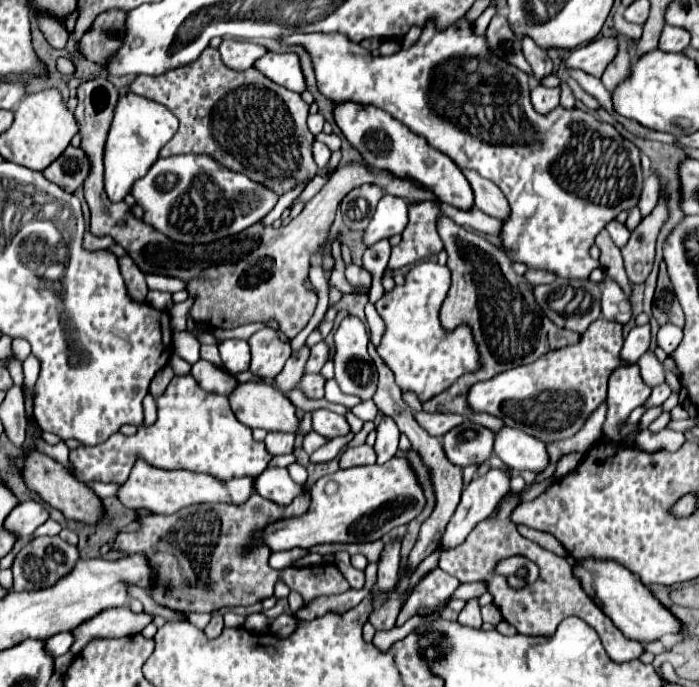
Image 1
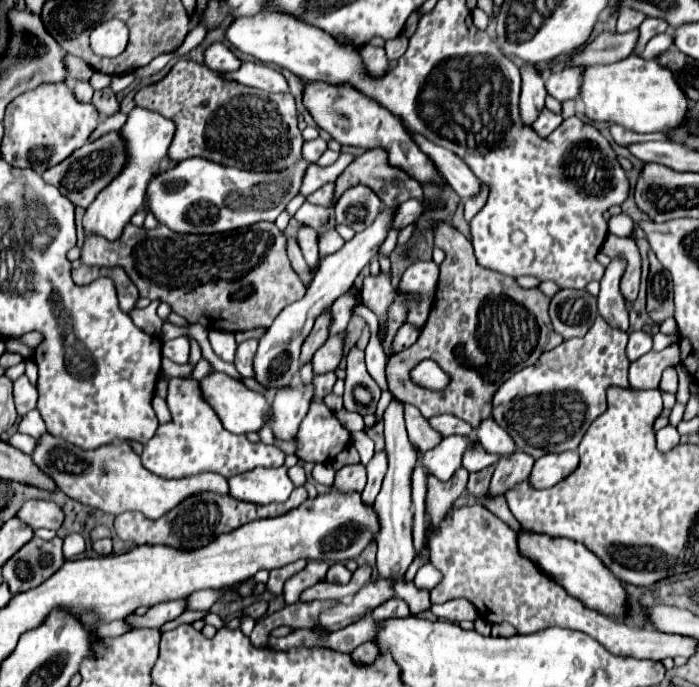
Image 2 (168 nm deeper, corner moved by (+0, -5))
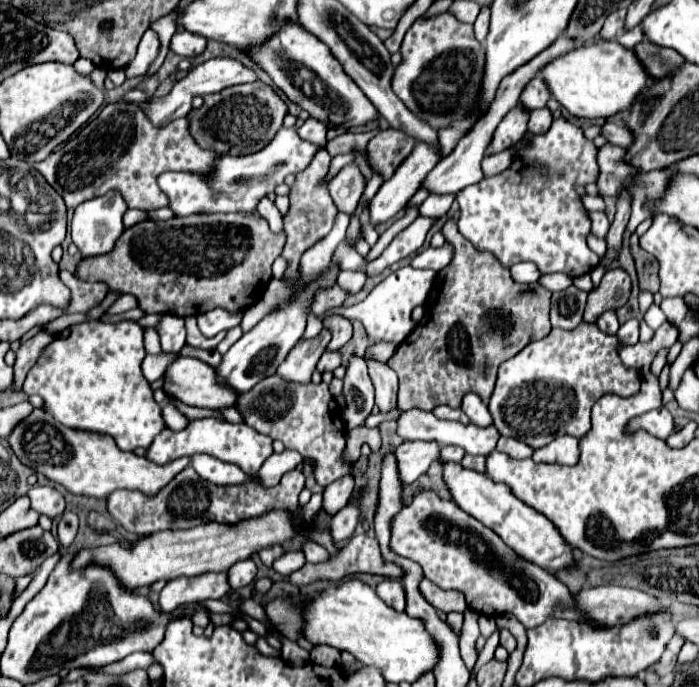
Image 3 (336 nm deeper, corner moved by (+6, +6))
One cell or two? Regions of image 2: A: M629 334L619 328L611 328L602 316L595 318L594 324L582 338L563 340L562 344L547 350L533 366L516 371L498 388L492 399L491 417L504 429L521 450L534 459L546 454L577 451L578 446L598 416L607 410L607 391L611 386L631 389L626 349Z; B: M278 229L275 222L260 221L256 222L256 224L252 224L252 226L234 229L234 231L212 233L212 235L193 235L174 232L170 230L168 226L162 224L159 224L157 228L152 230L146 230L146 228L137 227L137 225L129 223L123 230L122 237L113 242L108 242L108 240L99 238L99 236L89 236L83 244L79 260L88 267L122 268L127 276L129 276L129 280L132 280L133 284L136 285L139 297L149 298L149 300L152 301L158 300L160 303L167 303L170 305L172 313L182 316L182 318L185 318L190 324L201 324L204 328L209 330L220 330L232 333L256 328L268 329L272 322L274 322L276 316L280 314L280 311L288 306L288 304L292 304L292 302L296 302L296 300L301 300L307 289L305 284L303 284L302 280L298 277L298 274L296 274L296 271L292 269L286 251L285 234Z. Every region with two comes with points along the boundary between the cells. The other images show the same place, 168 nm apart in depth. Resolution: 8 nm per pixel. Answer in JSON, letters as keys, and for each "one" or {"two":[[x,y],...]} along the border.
{"A":"one","B":"one"}

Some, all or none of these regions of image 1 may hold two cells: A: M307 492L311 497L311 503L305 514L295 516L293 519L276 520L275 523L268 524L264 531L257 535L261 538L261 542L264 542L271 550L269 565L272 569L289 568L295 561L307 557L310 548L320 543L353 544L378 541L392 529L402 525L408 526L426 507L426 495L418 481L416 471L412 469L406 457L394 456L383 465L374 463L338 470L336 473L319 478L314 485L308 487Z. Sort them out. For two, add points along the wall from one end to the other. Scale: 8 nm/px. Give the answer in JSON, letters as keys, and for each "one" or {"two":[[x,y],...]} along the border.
{"A":{"two":[[308,550],[295,547],[293,549],[271,552]]}}

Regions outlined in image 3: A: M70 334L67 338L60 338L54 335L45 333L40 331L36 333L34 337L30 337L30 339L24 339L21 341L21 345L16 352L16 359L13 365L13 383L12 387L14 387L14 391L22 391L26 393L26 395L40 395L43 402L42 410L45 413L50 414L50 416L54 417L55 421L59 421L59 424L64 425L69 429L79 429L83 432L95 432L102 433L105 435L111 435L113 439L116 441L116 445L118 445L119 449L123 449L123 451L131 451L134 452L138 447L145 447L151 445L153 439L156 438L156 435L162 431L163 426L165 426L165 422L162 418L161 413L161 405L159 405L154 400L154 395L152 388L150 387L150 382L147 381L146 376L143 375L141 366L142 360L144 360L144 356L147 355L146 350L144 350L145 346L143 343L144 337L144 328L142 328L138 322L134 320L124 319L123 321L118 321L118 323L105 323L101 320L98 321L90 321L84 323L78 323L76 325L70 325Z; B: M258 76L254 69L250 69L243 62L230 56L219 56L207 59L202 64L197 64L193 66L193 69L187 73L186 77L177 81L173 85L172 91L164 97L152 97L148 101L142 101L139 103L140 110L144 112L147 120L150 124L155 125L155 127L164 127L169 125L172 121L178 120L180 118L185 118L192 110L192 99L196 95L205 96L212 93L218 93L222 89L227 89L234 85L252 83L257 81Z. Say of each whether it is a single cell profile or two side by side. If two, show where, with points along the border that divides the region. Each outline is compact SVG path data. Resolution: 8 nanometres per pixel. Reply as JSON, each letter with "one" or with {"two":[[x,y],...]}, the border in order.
{"A":{"two":[[56,337],[40,352],[34,364],[27,372],[22,383],[23,388]]},"B":"one"}

